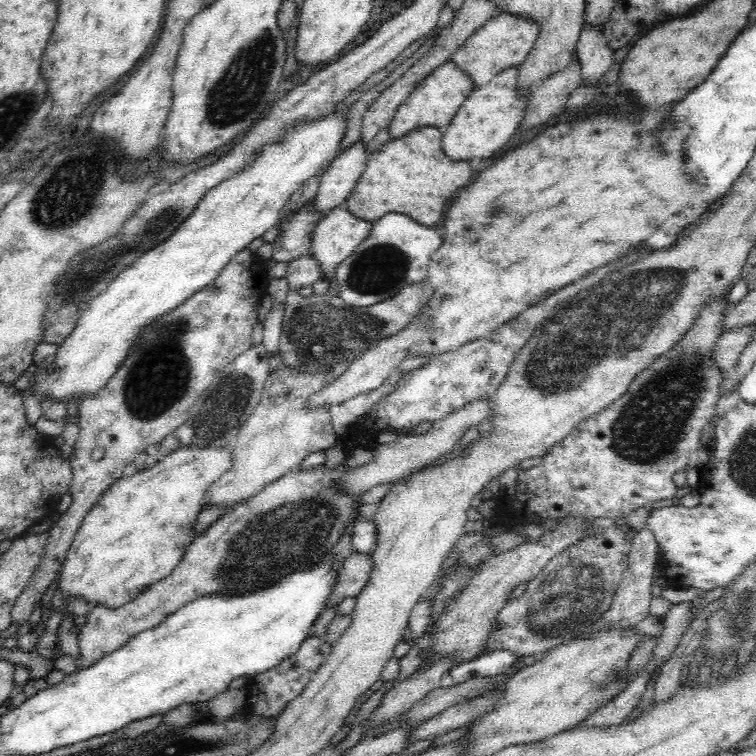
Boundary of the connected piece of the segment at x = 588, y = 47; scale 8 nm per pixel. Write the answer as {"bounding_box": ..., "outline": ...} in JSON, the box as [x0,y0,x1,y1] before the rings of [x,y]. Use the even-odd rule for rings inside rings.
{"bounding_box":[576,28,615,100],"outline":[[[587,28],[579,36],[576,46],[578,54],[578,63],[581,70],[582,84],[592,86],[598,89],[597,98],[599,100],[602,91],[599,87],[600,80],[606,75],[609,68],[615,63],[612,61],[612,50],[605,41],[603,32],[596,32],[593,28]]]}

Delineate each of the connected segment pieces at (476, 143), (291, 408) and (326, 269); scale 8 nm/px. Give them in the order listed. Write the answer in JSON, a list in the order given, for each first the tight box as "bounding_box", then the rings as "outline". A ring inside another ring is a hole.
[{"bounding_box":[442,67,528,160],"outline":[[[516,67],[504,69],[485,86],[465,97],[466,102],[460,105],[449,125],[442,131],[442,150],[452,160],[470,160],[470,158],[488,158],[496,150],[500,150],[518,130],[528,98],[516,100]]]},{"bounding_box":[205,364,338,507],"outline":[[[284,364],[269,372],[259,406],[238,431],[229,457],[229,468],[205,493],[210,506],[226,504],[235,507],[244,503],[262,492],[268,483],[297,468],[305,456],[335,445],[338,435],[334,432],[328,406],[306,407],[306,400],[322,390],[331,377],[326,371],[310,374]]]},{"bounding_box":[309,205,371,277],"outline":[[[344,205],[334,207],[323,216],[313,229],[309,242],[309,254],[316,259],[316,264],[320,267],[320,272],[324,277],[334,274],[340,262],[346,260],[364,242],[371,225],[368,221],[354,217]]]}]

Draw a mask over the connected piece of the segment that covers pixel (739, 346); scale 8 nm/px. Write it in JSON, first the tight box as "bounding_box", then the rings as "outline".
{"bounding_box":[712,325,751,373],"outline":[[[744,325],[740,328],[723,331],[716,340],[714,348],[712,348],[712,359],[718,365],[722,373],[725,373],[740,356],[740,352],[744,349],[749,334],[751,333],[751,325]]]}

